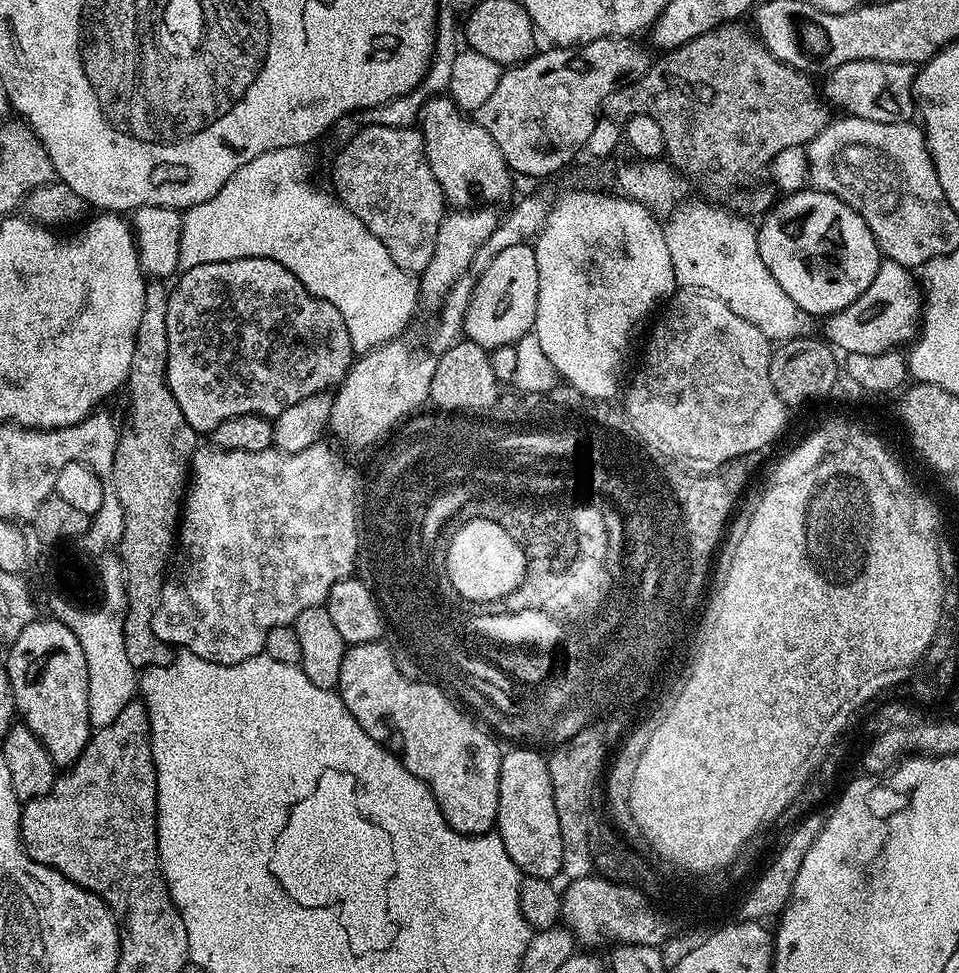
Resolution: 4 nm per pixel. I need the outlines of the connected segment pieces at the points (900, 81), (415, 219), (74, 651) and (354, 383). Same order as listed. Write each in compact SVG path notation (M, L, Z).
M859 59L831 69L824 88L822 84L822 94L831 107L836 106L849 116L872 122L909 121L914 114L912 88L915 73L915 67L910 64Z
M368 124L364 126L361 132L354 133L352 141L337 154L336 161L332 164L332 188L331 191L334 193L336 199L348 207L350 214L354 214L363 222L366 230L370 230L370 234L374 234L374 238L378 238L378 242L382 242L382 246L386 246L390 258L394 258L394 262L403 272L419 274L426 270L430 258L434 258L434 246L438 242L438 226L442 226L446 215L446 201L442 186L438 186L438 178L434 178L434 170L430 170L430 162L424 153L424 137L415 127L391 128L390 126L382 126L381 124Z
M35 618L21 631L7 649L6 667L23 724L46 746L53 764L71 766L84 752L94 731L88 705L86 654L82 654L78 638L61 620L47 619Z
M397 338L373 352L365 352L353 359L352 366L334 392L332 413L327 427L340 440L350 440L356 434L356 444L362 448L380 440L392 427L411 417L419 404L430 400L430 382L434 378L436 356L427 356Z

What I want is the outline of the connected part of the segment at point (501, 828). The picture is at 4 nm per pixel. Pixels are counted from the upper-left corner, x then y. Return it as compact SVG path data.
M512 748L500 758L500 785L498 786L498 814L495 831L506 850L509 861L518 866L525 877L551 881L562 873L562 833L558 828L557 811L554 802L558 799L552 789L552 775L548 769L547 759L539 756L532 748Z

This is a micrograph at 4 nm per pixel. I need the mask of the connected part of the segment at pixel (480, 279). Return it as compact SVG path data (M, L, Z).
M531 243L510 246L507 250L502 250L498 258L486 266L486 270L481 276L476 277L476 285L472 287L472 297L470 306L466 310L464 319L463 335L469 340L473 340L478 346L489 350L507 344L516 344L523 336L533 331L536 323L536 307L538 306L538 258L536 249Z

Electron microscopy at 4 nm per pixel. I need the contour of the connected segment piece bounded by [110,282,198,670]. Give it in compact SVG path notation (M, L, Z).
M152 282L145 287L142 302L142 318L138 318L138 330L134 338L134 359L130 362L130 374L126 385L128 392L128 432L121 435L112 467L111 483L116 483L116 500L123 517L124 530L120 535L118 557L123 564L126 607L122 613L126 658L137 670L147 670L157 664L167 664L170 648L156 639L152 629L152 615L160 600L166 569L174 556L174 545L178 539L178 525L182 515L182 501L186 495L186 485L190 479L192 455L198 447L198 433L187 422L178 402L168 388L166 306L169 289L163 283Z

